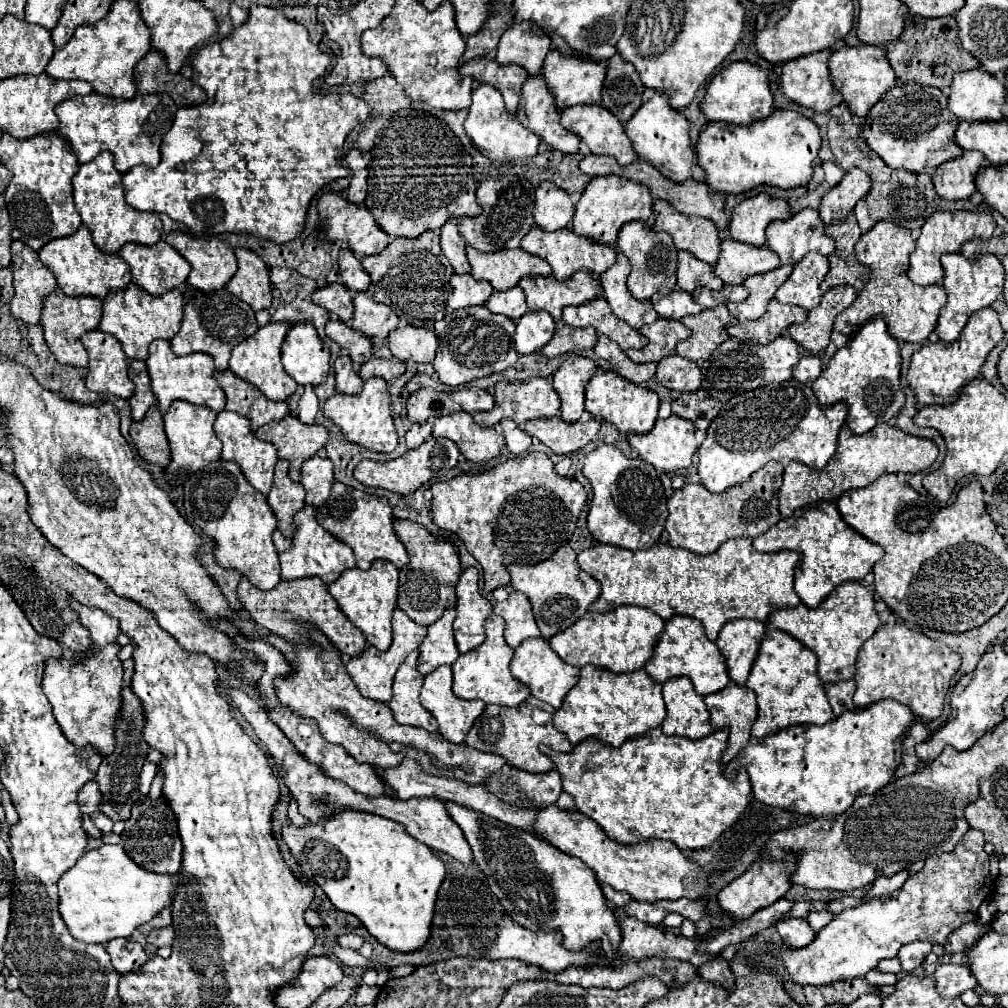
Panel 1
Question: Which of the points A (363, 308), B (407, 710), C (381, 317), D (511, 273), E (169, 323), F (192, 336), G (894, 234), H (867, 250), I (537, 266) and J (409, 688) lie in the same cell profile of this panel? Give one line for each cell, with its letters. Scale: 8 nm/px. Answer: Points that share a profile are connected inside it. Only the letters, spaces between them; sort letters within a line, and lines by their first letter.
A C
B J
D I
E
F
G H

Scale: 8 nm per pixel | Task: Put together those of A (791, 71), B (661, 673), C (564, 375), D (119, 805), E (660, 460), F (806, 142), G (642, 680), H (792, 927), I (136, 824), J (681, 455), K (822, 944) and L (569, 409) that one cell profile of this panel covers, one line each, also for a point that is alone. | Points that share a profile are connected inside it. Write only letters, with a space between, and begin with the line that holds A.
A
B
C L
D
E J
F
G
H
I
K

